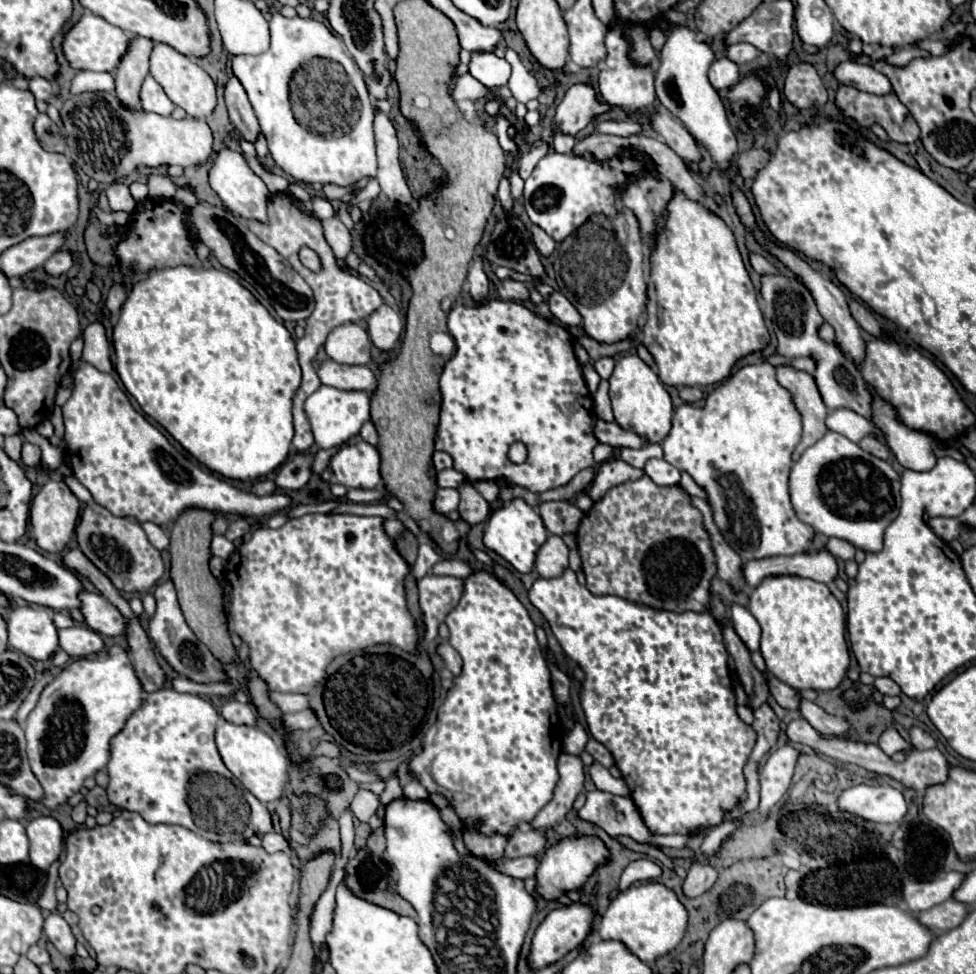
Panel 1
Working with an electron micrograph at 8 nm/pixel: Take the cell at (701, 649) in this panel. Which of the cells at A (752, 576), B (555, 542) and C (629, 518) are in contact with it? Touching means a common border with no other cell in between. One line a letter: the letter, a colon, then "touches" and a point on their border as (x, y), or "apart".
A: apart
B: touches (556, 576)
C: touches (641, 603)

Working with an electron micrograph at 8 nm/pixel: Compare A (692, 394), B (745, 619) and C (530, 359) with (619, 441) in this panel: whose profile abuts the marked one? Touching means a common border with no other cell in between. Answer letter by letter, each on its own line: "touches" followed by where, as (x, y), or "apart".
A: apart
B: apart
C: touches (593, 431)

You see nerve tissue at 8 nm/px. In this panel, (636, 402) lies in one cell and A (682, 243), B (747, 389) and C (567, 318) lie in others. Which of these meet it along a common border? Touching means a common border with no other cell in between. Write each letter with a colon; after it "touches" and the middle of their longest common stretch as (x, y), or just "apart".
A: touches (659, 377)
B: touches (670, 426)
C: apart

